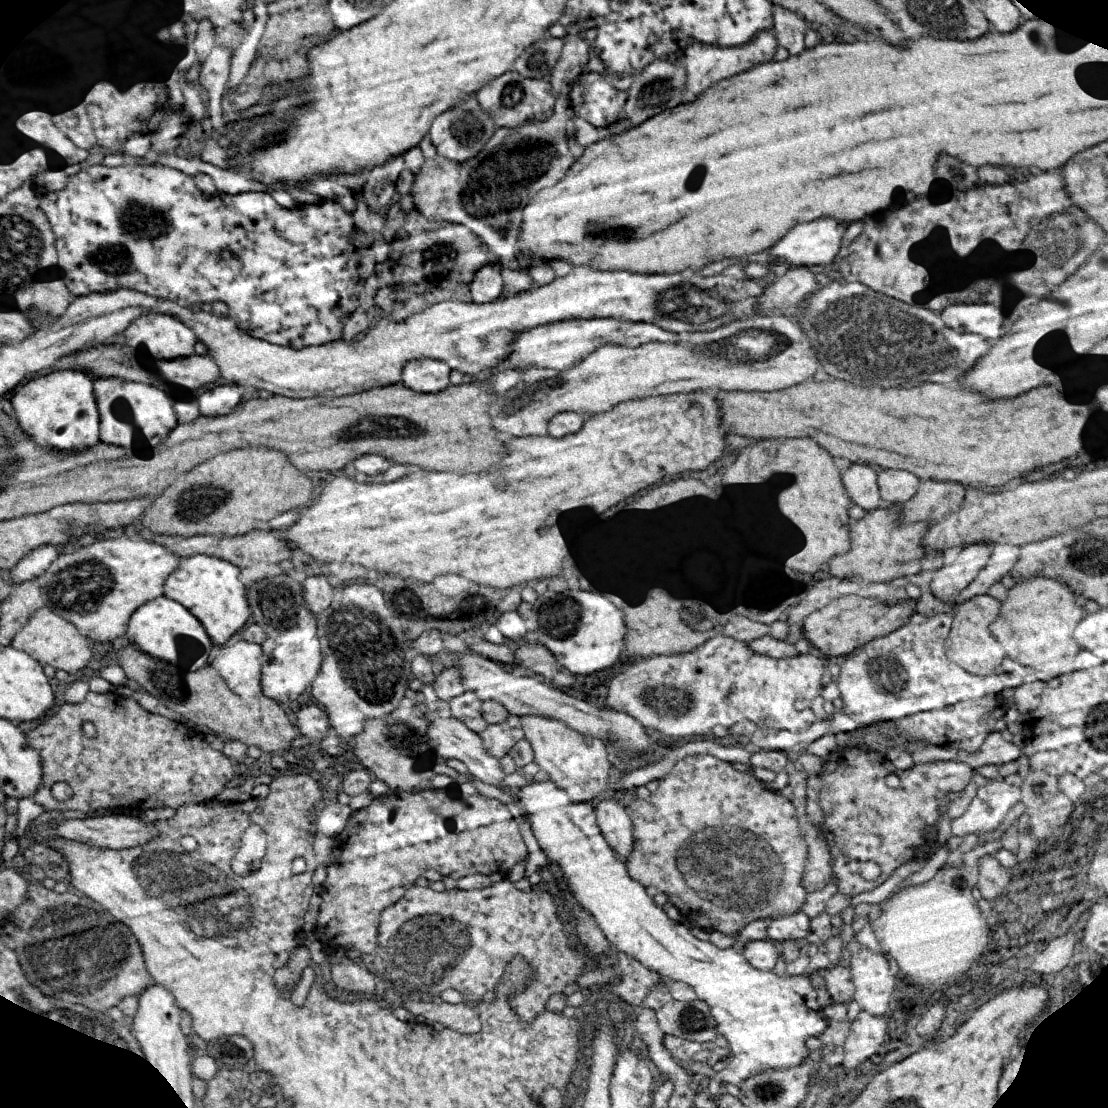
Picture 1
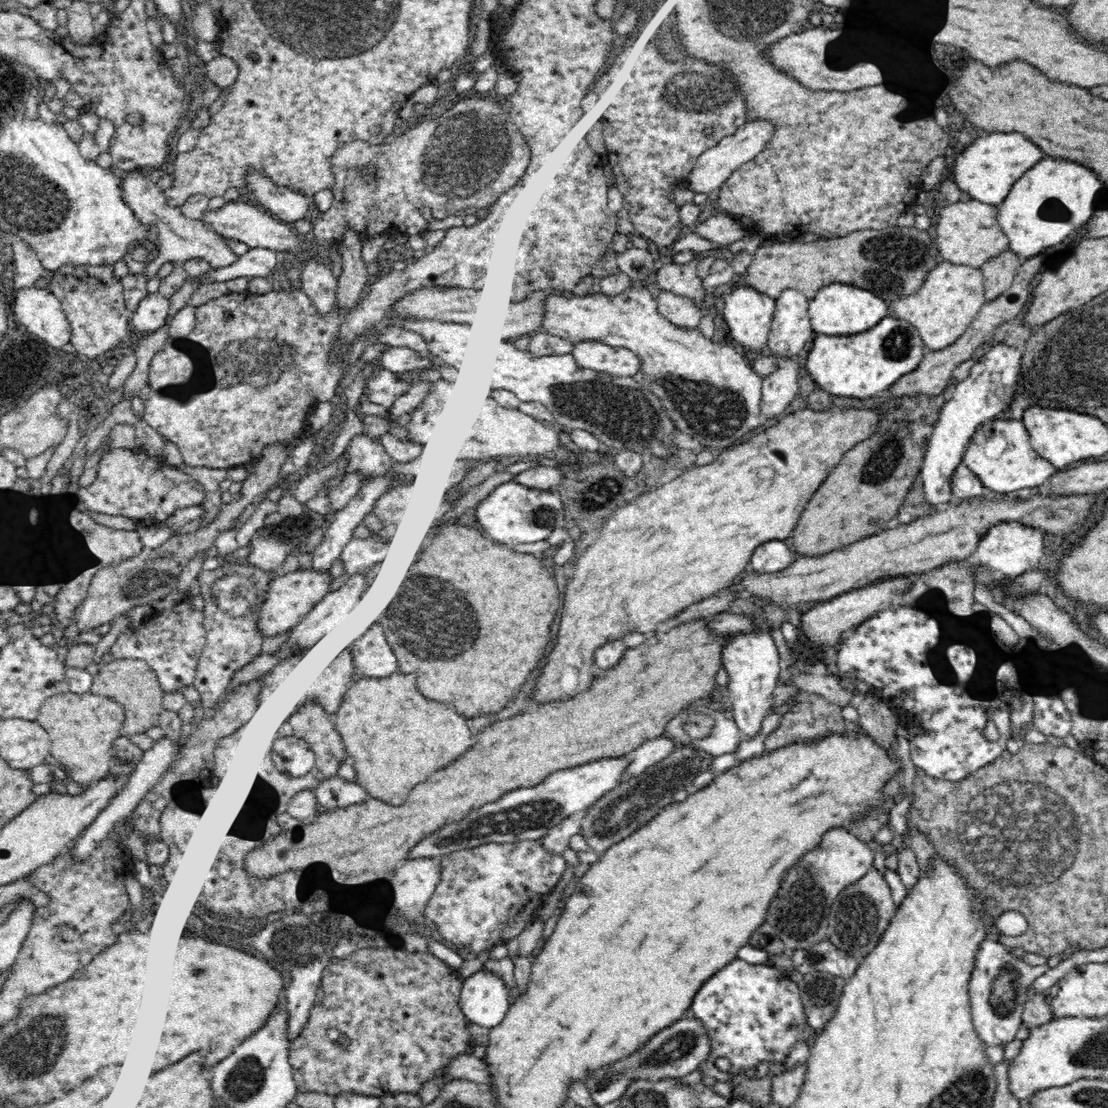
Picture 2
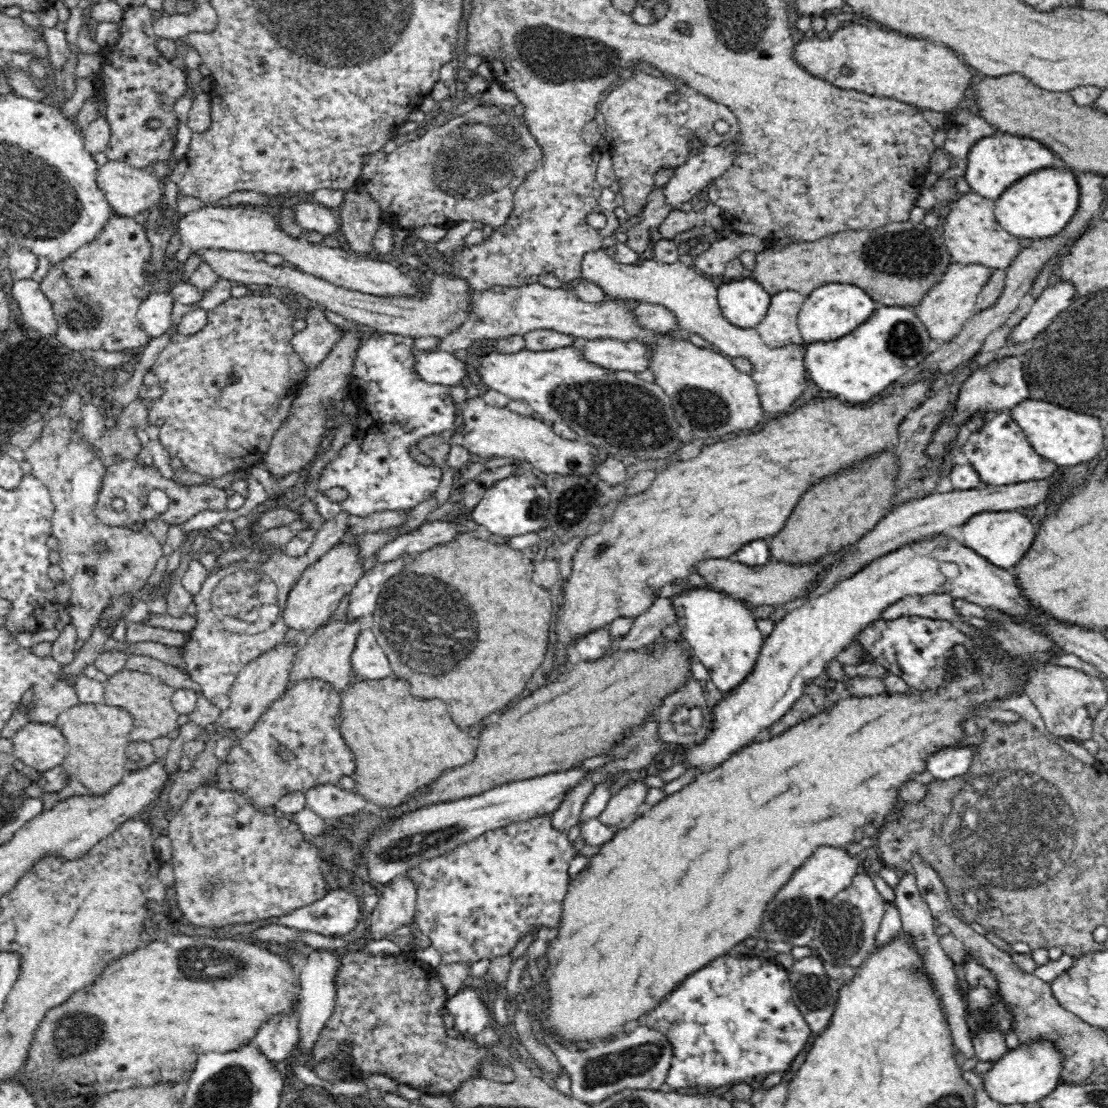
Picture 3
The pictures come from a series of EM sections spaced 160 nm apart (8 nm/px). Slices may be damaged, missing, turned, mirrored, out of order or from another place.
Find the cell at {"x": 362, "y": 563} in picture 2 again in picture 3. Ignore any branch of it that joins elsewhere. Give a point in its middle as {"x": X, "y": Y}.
{"x": 408, "y": 545}

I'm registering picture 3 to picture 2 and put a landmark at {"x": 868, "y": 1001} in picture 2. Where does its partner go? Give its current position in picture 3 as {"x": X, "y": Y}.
{"x": 857, "y": 995}

